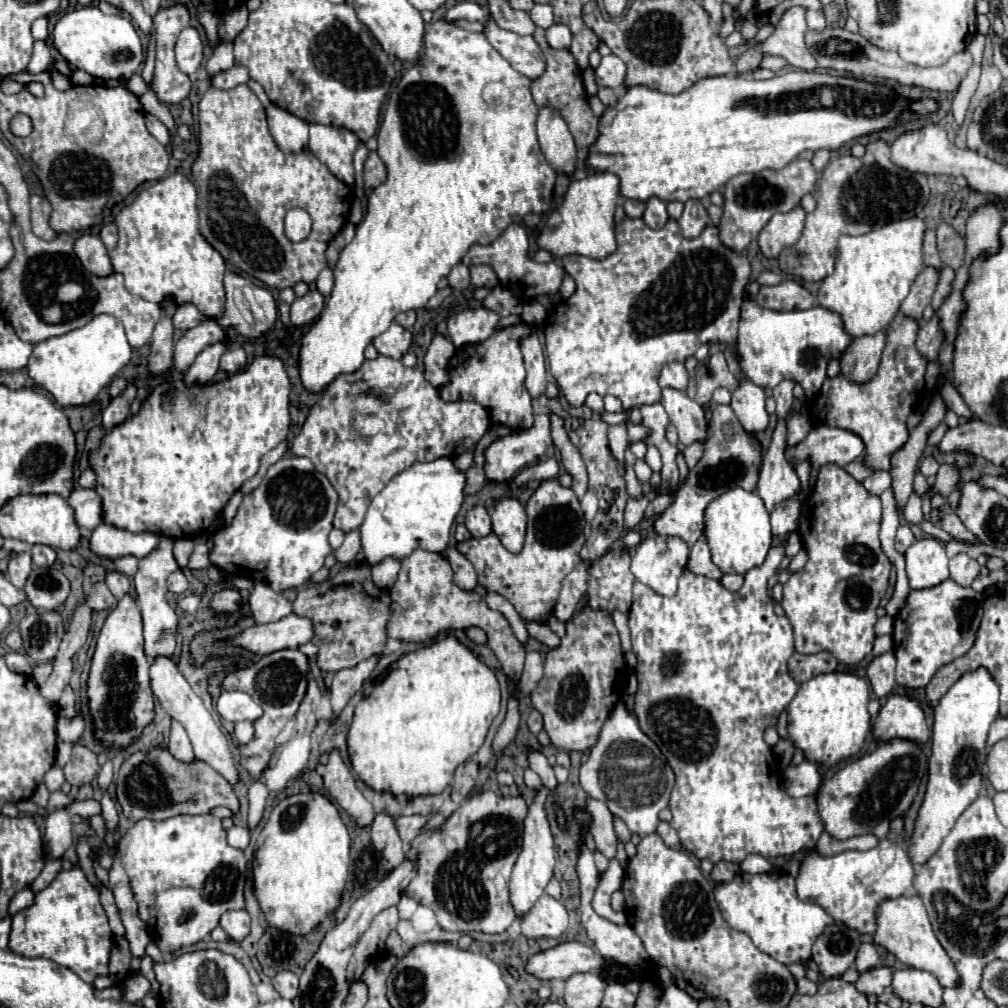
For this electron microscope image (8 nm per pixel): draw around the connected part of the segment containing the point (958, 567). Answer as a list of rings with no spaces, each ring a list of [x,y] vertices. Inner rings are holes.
[[[957,554],[949,562],[949,570],[951,570],[951,578],[957,580],[957,584],[971,586],[971,582],[977,578],[981,566],[977,560],[969,558],[967,554]]]

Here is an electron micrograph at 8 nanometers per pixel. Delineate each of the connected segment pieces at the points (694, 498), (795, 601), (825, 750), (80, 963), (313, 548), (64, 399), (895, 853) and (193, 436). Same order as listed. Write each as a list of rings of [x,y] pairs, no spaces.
[[[715,406],[711,416],[711,436],[705,444],[705,454],[697,462],[697,466],[691,470],[689,478],[685,480],[685,486],[681,492],[677,492],[675,502],[655,520],[653,528],[657,534],[663,536],[679,536],[687,544],[693,544],[703,534],[703,512],[711,500],[721,496],[727,490],[743,488],[753,490],[757,476],[759,476],[759,454],[761,444],[757,438],[741,426],[737,416],[733,414],[731,406]]]
[[[827,464],[821,468],[819,472],[819,478],[815,482],[815,488],[813,492],[807,496],[807,500],[803,502],[801,506],[801,516],[799,516],[799,534],[803,536],[803,542],[805,542],[805,548],[809,552],[809,560],[807,564],[795,572],[789,582],[783,586],[783,600],[781,600],[781,606],[785,610],[785,616],[789,618],[791,626],[793,626],[793,632],[795,632],[795,650],[799,654],[817,654],[821,650],[827,650],[831,652],[841,664],[857,664],[865,659],[866,656],[871,654],[873,650],[873,644],[875,644],[875,622],[877,622],[877,606],[881,602],[881,598],[885,596],[887,592],[887,584],[889,584],[889,574],[891,574],[891,562],[889,558],[885,556],[885,552],[881,550],[881,542],[879,542],[879,522],[881,522],[881,500],[879,496],[873,496],[869,494],[857,480],[853,480],[841,466],[835,466],[835,464]]]
[[[849,672],[817,674],[799,686],[793,702],[787,706],[789,738],[805,752],[807,760],[835,764],[861,750],[871,728],[867,706],[869,684],[865,678]]]
[[[79,866],[61,870],[45,890],[35,894],[31,906],[13,916],[9,950],[21,956],[43,956],[53,960],[73,970],[87,984],[93,984],[97,976],[109,974],[111,948],[113,932],[101,906],[99,886],[91,884]]]
[[[285,456],[285,458],[281,458],[279,462],[275,462],[273,466],[269,466],[263,482],[261,482],[253,492],[245,494],[245,498],[243,498],[243,502],[241,502],[235,518],[231,520],[231,524],[229,524],[227,528],[223,528],[219,534],[213,536],[213,548],[211,548],[211,552],[209,552],[209,560],[211,560],[213,566],[221,568],[221,570],[223,570],[225,574],[229,574],[229,576],[243,576],[243,578],[249,578],[249,580],[253,580],[253,582],[267,582],[275,592],[283,592],[283,590],[289,590],[289,588],[305,586],[305,584],[311,580],[311,576],[323,566],[325,556],[331,552],[331,546],[329,546],[327,536],[329,536],[329,532],[331,532],[331,528],[333,528],[335,506],[337,506],[337,492],[335,492],[335,488],[331,486],[331,482],[327,480],[327,476],[321,474],[321,472],[317,472],[317,468],[313,466],[313,462],[311,462],[309,458]]]
[[[99,314],[81,328],[35,344],[27,370],[39,386],[53,394],[57,404],[81,406],[89,404],[99,390],[119,374],[119,370],[131,359],[131,348],[121,322],[115,316]]]
[[[881,840],[873,850],[847,850],[835,856],[821,856],[817,850],[801,860],[797,874],[797,896],[805,902],[821,906],[829,916],[859,934],[875,932],[875,910],[885,898],[903,896],[913,884],[915,870],[907,848],[891,840]]]
[[[257,356],[243,372],[211,384],[163,382],[143,400],[137,414],[113,426],[97,450],[89,454],[89,466],[97,476],[95,492],[103,504],[103,522],[133,534],[151,532],[167,538],[195,538],[209,532],[229,498],[259,470],[263,454],[287,438],[291,382],[283,362],[275,356]]]

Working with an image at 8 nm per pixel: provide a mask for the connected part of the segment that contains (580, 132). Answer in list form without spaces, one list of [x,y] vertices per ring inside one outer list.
[[[535,28],[533,38],[541,46],[543,54],[545,54],[545,60],[547,60],[545,72],[531,82],[533,100],[535,100],[537,106],[551,106],[551,108],[561,112],[563,120],[569,126],[569,132],[575,138],[575,144],[577,144],[577,150],[579,150],[579,162],[583,162],[587,158],[589,144],[593,144],[593,140],[597,138],[597,116],[589,108],[587,94],[585,94],[585,88],[583,88],[583,80],[581,80],[581,70],[579,70],[579,66],[577,66],[577,62],[571,56],[569,50],[553,50],[553,48],[549,48],[543,28]]]

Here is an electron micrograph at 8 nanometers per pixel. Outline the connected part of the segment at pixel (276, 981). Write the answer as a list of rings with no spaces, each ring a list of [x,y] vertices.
[[[277,972],[273,976],[273,986],[283,998],[295,998],[299,992],[299,978],[293,972]]]

